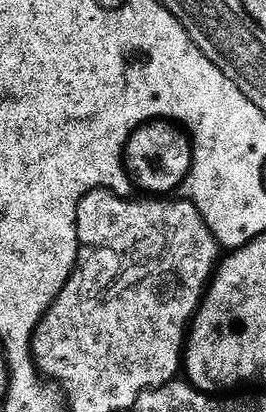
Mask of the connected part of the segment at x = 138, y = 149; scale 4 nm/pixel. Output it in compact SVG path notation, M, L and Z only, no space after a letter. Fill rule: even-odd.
M152 120L137 128L129 136L123 152L123 163L127 174L141 180L146 194L171 196L188 181L193 165L193 147L190 137L178 125L162 120Z

